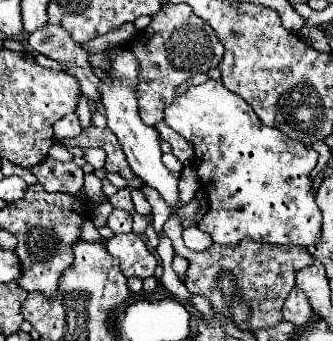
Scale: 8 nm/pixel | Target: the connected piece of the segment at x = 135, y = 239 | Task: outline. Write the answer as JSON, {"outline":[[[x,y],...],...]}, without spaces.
{"outline":[[[134,233],[114,235],[108,239],[106,249],[114,259],[120,261],[120,269],[126,277],[136,275],[140,279],[146,279],[152,277],[154,269],[158,267],[158,257],[148,249],[144,239]]]}

